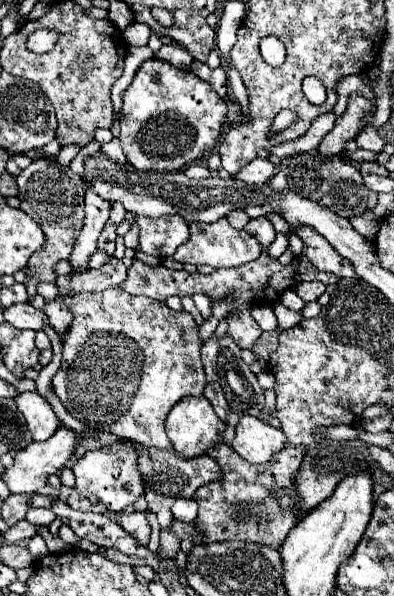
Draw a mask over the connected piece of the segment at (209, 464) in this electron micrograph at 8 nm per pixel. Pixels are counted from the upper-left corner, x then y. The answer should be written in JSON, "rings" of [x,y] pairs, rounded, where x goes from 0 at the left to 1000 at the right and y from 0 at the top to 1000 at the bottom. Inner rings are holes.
{"rings":[[[360,747],[345,750],[345,760],[350,760],[350,787],[355,787],[355,797],[365,807],[365,837],[376,844],[376,854],[386,854],[406,874],[406,931],[426,938],[444,938],[457,919],[457,906],[437,891],[426,891],[431,874],[437,874],[431,851],[442,847],[447,837],[482,834],[508,814],[553,804],[563,790],[553,787],[548,773],[538,773],[523,763],[472,770],[472,767],[452,767],[442,760],[442,753],[406,757],[406,753],[381,753],[381,750],[360,750]]]}

